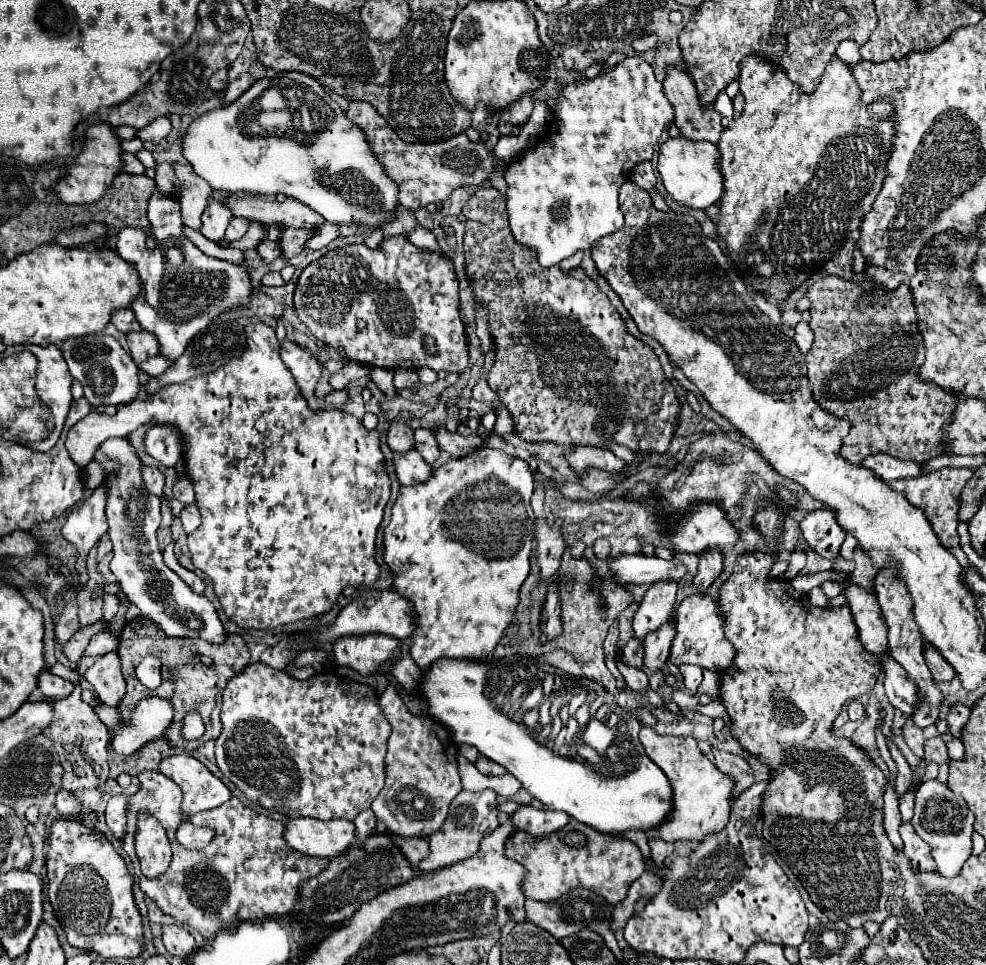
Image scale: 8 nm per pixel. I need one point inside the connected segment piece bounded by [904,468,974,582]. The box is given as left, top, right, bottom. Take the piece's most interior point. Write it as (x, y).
(938, 494)

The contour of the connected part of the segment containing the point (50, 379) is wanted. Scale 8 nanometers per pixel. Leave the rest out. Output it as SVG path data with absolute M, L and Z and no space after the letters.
M18 344L18 346L6 348L4 356L16 354L18 350L30 350L38 358L36 390L38 390L40 400L50 406L50 410L54 414L56 428L46 440L36 442L34 450L48 452L58 442L62 426L64 426L64 420L66 420L66 414L68 414L70 404L72 404L72 376L68 374L68 368L66 368L66 362L62 358L62 352L56 346L40 348L40 346L32 346L32 344Z

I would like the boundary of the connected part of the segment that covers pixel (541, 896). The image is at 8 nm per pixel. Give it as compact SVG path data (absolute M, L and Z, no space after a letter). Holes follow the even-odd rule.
M570 820L568 828L562 828L546 838L532 838L524 832L516 832L506 842L506 856L510 860L520 862L528 870L528 876L524 880L524 894L526 898L540 902L556 900L564 892L570 892L572 888L588 888L602 896L606 902L618 904L628 894L630 884L644 874L644 858L634 842L626 838L600 834L594 828L576 820ZM570 830L582 832L588 844L584 848L568 846L564 842L564 836Z

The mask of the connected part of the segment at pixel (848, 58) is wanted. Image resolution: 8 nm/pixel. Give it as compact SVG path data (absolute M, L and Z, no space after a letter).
M844 40L844 42L840 42L836 54L838 54L838 58L844 60L846 64L854 66L854 64L860 62L860 54L858 54L858 50L860 50L860 46L858 46L856 42L852 42L852 40Z

